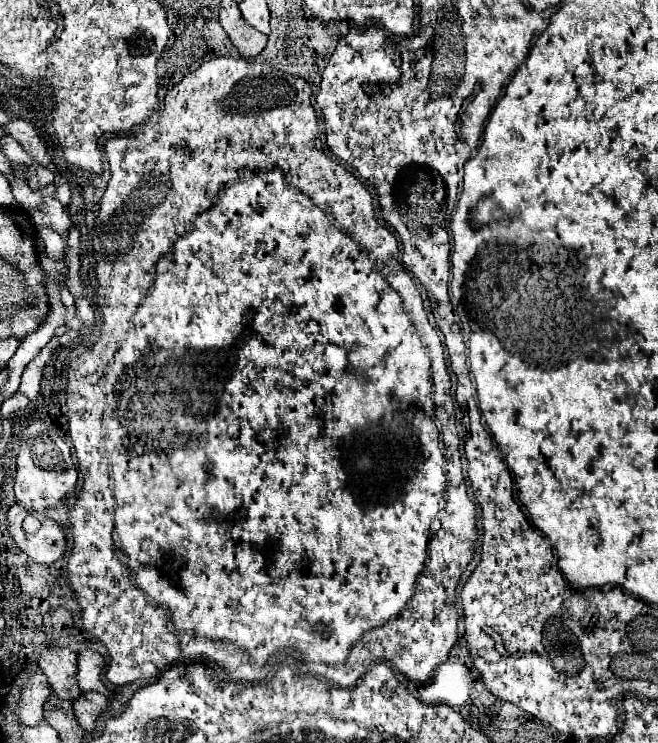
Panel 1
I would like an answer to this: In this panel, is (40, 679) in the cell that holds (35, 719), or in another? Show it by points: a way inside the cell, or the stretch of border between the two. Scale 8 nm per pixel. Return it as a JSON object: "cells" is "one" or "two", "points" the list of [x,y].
{"cells":"one","points":[[34,698]]}

